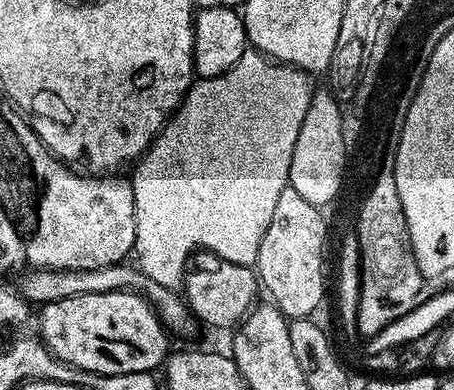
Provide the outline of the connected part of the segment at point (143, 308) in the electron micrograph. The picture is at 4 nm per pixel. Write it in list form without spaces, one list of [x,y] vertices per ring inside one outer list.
[[[118,290],[117,292],[97,292],[96,294],[86,294],[85,296],[69,296],[65,300],[57,300],[56,302],[44,302],[41,309],[43,310],[39,314],[39,331],[37,331],[38,337],[41,339],[44,346],[51,351],[51,354],[55,358],[60,358],[65,364],[75,366],[79,370],[85,372],[93,372],[94,374],[132,374],[133,372],[155,372],[164,365],[165,359],[169,353],[169,347],[167,347],[167,338],[169,334],[164,329],[162,323],[159,321],[159,317],[156,314],[154,308],[146,302],[140,294],[131,294],[127,290]]]

